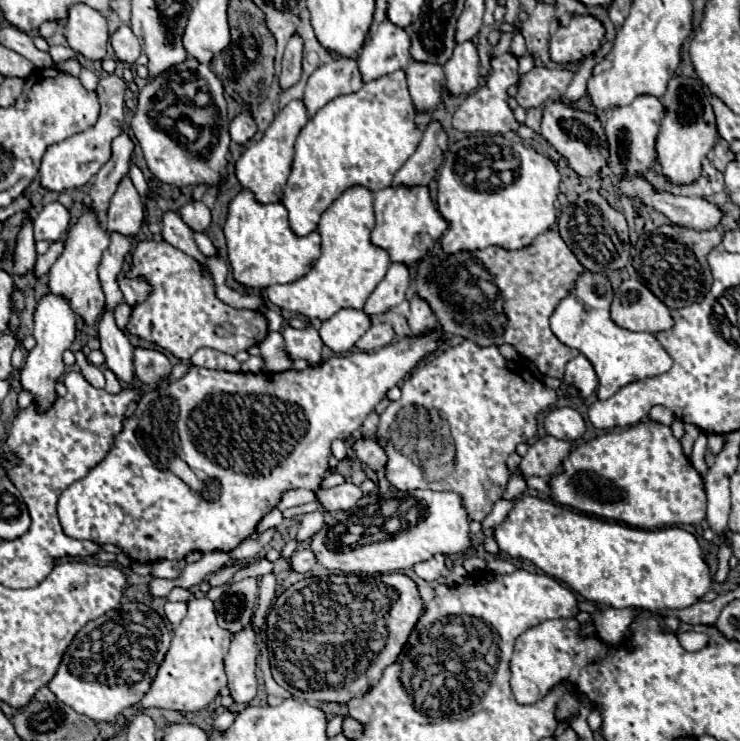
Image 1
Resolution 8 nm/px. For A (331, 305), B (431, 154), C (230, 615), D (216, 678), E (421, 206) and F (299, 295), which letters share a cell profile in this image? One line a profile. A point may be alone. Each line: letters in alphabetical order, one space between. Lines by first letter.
A F
B
C
D
E

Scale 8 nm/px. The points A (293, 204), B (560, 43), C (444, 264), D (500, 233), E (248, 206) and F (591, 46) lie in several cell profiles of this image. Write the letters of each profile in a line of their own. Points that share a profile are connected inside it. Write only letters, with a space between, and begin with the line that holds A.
A
B F
C
D
E

